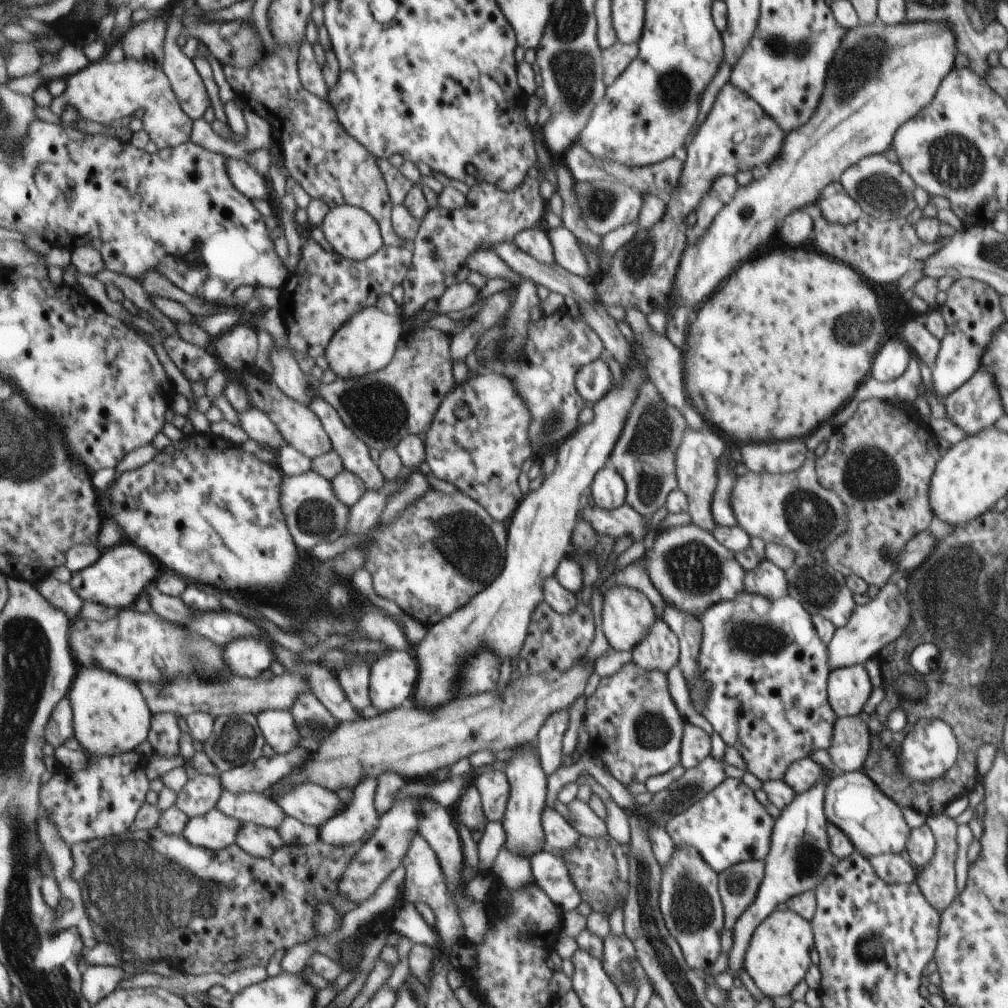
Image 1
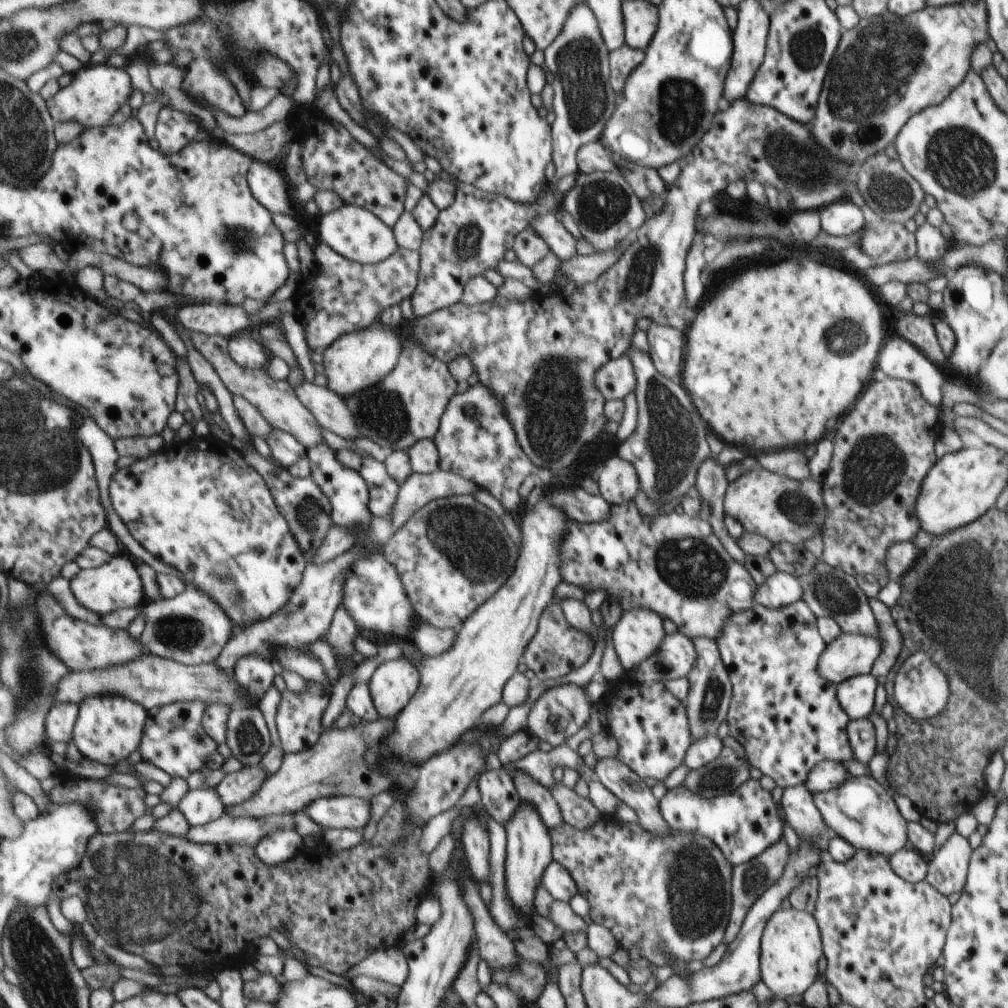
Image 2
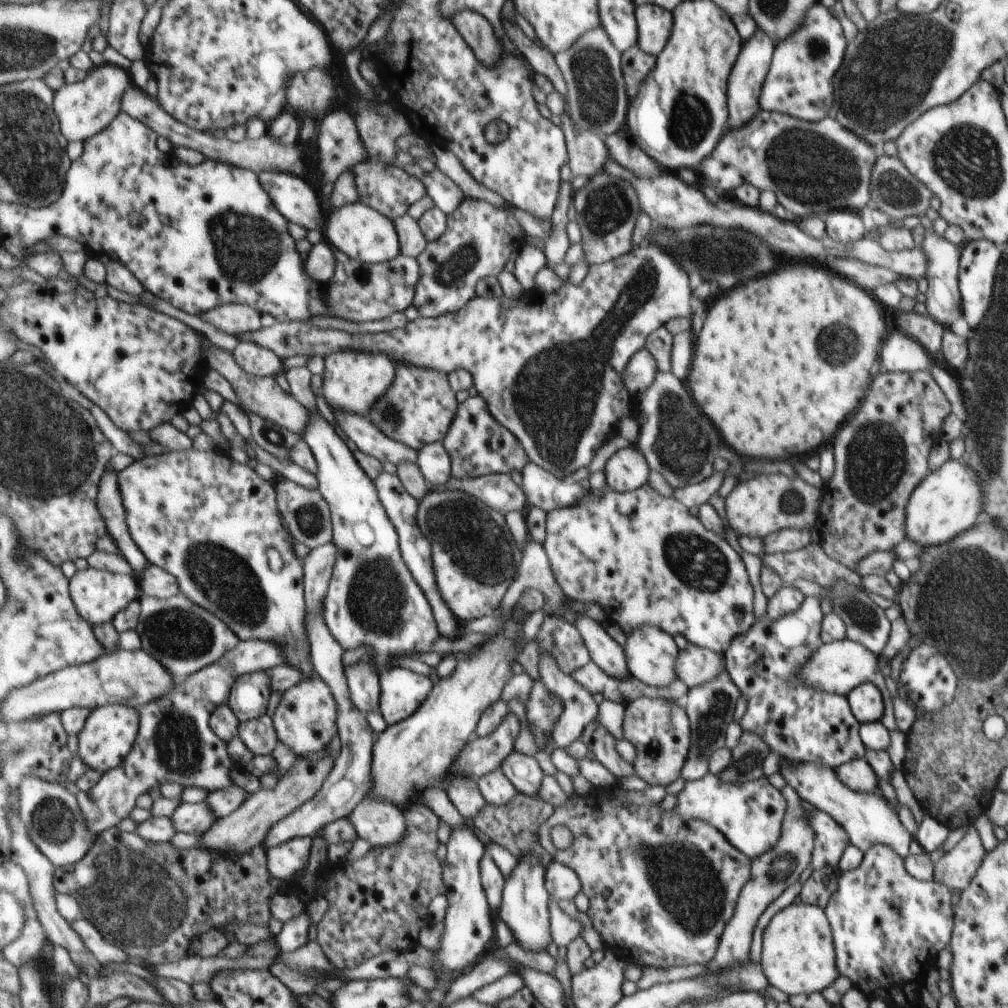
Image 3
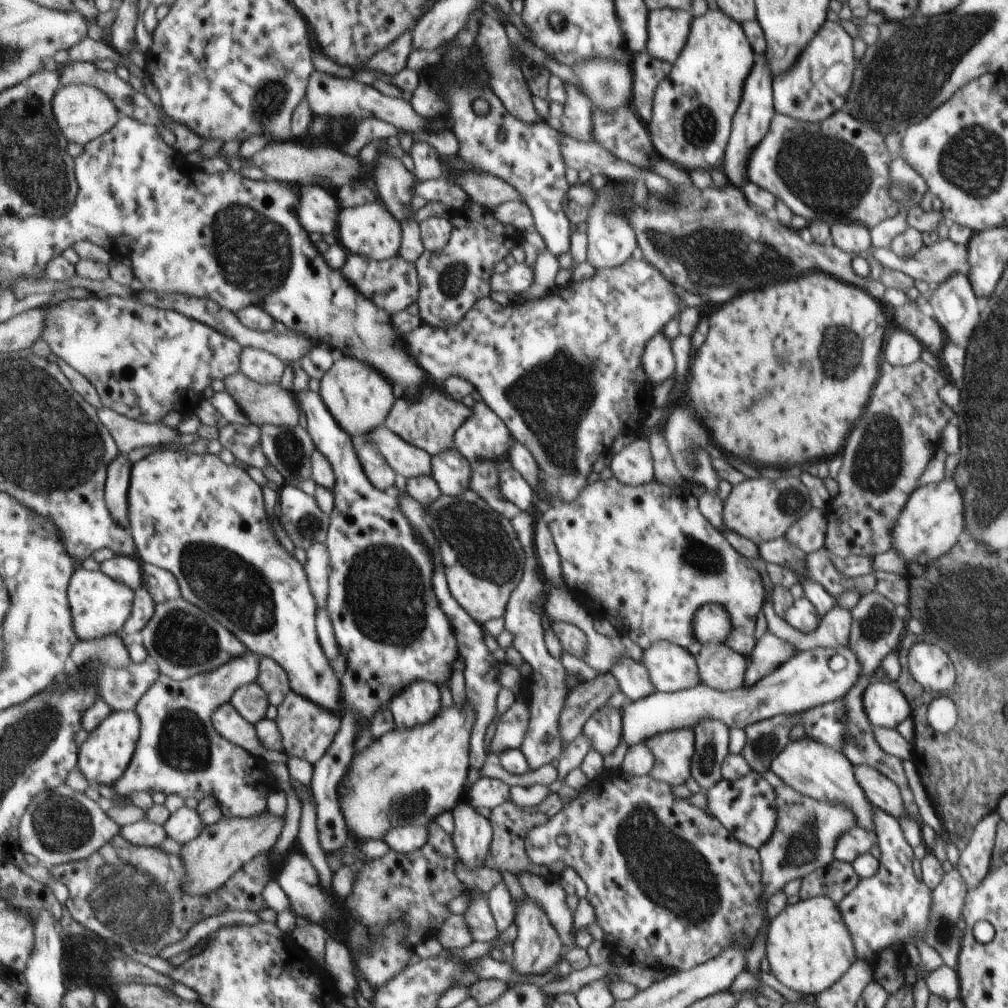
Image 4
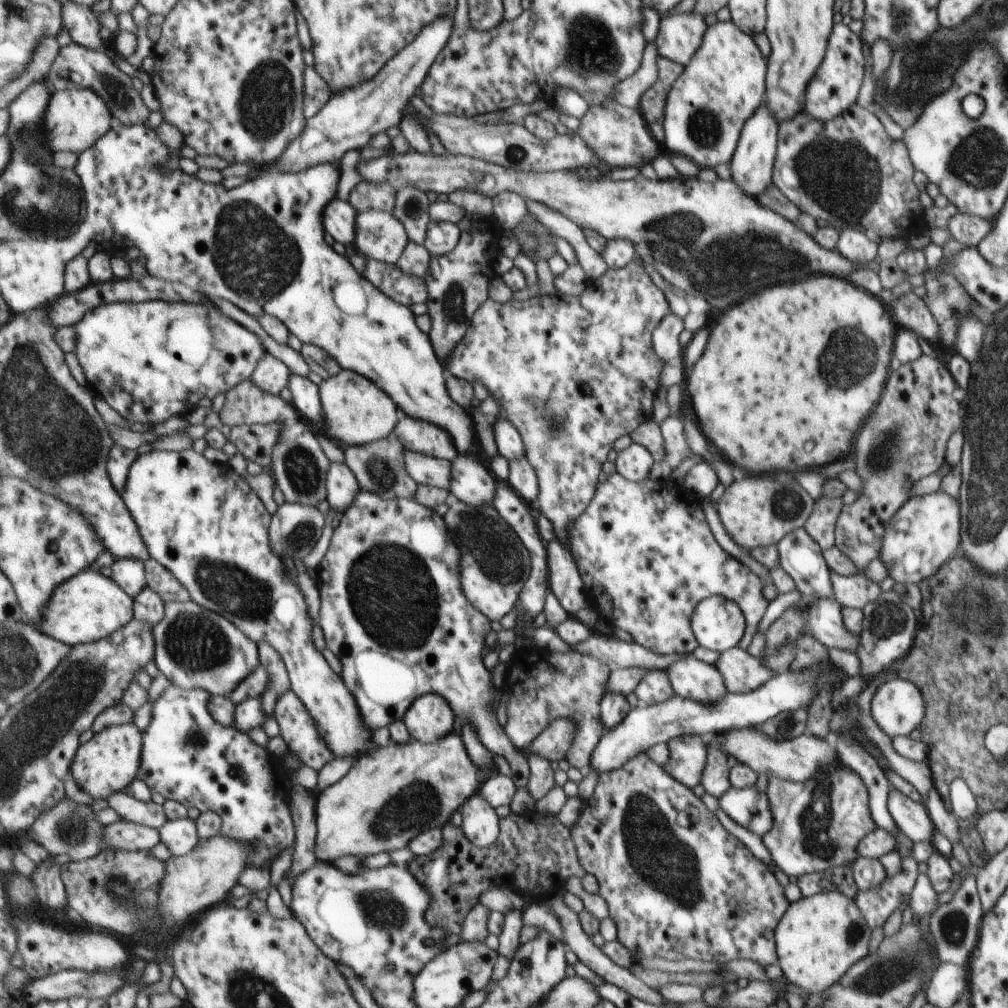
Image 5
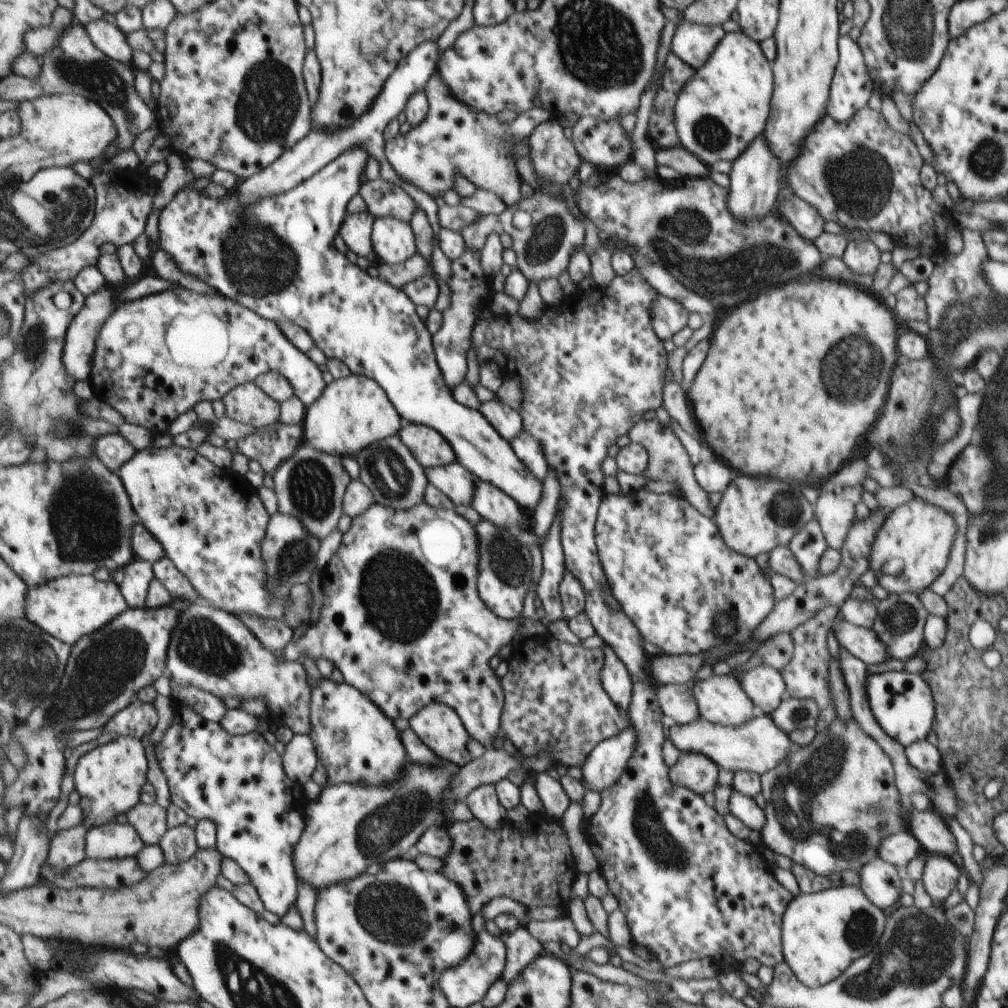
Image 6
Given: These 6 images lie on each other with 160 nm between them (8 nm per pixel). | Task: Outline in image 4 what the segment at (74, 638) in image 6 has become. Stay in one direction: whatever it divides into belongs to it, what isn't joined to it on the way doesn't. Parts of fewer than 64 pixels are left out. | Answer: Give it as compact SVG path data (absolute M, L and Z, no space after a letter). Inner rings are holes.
M78 568L70 581L68 591L75 632L80 640L88 641L109 634L121 634L135 601L133 588L114 580L99 570Z

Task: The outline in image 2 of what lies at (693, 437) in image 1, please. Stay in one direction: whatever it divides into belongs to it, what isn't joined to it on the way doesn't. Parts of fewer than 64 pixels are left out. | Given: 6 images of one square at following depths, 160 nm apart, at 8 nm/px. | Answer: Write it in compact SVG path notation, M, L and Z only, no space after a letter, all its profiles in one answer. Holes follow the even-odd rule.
M715 456L705 459L696 470L694 487L698 490L700 502L707 501L711 507L711 515L707 522L715 530L715 534L722 541L727 554L739 564L744 564L746 554L739 548L736 540L727 532L723 517L725 512L722 507L723 495L728 482L724 477L724 470L718 466Z

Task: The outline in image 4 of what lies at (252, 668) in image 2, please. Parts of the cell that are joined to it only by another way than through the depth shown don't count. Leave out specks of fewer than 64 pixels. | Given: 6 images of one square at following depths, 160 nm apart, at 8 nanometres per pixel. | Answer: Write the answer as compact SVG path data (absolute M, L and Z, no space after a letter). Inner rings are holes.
M258 680L252 684L241 686L235 692L231 703L245 720L255 725L266 719L265 714L267 714L270 699L261 681Z

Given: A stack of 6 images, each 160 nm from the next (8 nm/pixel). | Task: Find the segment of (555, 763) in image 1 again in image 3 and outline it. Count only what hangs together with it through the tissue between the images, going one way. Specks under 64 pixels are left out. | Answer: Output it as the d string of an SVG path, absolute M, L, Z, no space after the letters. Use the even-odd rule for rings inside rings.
M545 651L540 655L539 674L544 680L546 687L559 696L559 698L562 698L565 705L565 712L560 716L551 738L554 742L554 749L565 750L570 744L581 739L587 725L595 720L597 712L599 712L597 700L593 698L593 693L590 690L582 687L573 678L573 675L568 675L563 669L560 669L557 659L549 651Z

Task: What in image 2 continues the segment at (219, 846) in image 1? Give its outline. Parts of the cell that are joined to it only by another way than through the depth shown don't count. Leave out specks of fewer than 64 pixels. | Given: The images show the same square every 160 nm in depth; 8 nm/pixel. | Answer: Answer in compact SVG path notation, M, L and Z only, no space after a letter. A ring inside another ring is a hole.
M227 812L216 821L192 827L187 838L200 845L243 844L256 847L264 838L281 830L296 830L295 813L254 819L233 818Z

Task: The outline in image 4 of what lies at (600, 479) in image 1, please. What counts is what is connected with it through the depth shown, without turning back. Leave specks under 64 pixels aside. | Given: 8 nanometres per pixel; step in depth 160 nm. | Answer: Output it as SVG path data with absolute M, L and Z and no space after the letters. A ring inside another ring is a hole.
M632 437L624 448L611 457L609 468L617 482L625 486L639 486L653 479L651 456L645 439Z

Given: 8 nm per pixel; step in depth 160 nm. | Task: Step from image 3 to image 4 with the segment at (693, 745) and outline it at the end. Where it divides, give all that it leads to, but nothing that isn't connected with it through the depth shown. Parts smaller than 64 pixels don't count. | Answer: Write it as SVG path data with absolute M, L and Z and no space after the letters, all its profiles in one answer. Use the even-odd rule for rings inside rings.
M707 718L697 722L693 732L694 755L690 763L690 776L703 792L722 780L719 768L728 754L728 729L723 722Z

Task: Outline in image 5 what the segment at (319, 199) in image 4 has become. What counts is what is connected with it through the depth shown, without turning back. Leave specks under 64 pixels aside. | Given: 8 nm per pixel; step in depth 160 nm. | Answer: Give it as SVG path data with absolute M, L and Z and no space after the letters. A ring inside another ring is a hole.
M338 198L331 200L331 204L325 208L325 214L323 214L325 232L343 245L355 246L357 214L358 211L349 201L343 202Z

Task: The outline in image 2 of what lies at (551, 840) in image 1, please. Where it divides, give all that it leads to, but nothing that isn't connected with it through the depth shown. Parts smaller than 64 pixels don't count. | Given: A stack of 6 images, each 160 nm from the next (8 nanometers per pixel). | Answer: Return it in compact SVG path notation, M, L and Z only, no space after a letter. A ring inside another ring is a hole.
M521 769L513 771L511 776L522 800L534 805L549 828L563 826L564 816L551 790Z

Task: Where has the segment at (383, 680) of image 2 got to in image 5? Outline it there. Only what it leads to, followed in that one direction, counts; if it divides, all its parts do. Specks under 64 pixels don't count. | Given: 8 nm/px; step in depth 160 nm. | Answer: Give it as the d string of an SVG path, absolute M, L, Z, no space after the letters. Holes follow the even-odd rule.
M442 695L421 696L405 714L405 722L412 738L431 744L453 732L455 714L450 703Z

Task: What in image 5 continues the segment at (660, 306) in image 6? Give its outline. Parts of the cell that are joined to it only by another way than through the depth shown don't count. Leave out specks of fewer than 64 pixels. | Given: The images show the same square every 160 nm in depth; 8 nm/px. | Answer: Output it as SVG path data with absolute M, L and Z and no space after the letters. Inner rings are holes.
M667 314L653 330L655 356L667 364L673 365L680 362L682 345L678 343L679 334L684 330L683 322L675 314Z

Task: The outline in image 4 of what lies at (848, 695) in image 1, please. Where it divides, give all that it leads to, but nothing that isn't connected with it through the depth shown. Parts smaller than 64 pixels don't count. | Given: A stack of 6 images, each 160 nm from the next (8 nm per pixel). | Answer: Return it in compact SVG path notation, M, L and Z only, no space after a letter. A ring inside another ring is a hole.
M874 680L863 690L861 706L871 727L895 729L905 718L910 718L912 703L893 685Z

